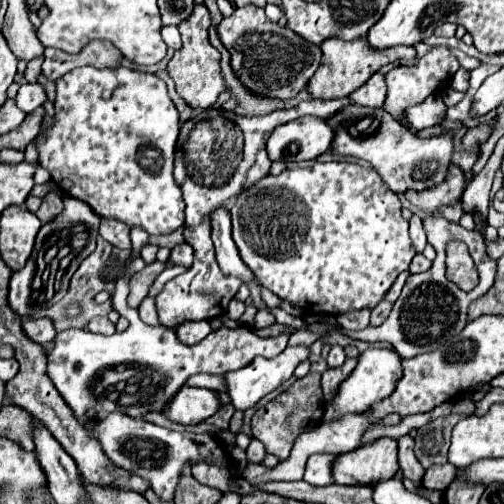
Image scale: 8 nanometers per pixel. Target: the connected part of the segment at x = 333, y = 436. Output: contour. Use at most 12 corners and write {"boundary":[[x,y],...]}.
{"boundary":[[365,414],[319,424],[297,436],[275,468],[247,464],[251,484],[303,480],[313,454],[345,454],[371,426],[399,424],[399,414]]}

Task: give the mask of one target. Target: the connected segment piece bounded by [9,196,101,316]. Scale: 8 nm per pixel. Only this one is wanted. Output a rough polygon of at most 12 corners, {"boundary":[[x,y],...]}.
{"boundary":[[63,198],[11,276],[9,306],[33,316],[65,296],[97,246],[101,216]]}

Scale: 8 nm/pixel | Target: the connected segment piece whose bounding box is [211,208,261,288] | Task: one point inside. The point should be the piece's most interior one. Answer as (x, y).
(228, 257)

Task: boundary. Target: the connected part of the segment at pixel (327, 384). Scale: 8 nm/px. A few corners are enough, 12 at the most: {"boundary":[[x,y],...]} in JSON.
{"boundary":[[357,358],[323,372],[325,400],[333,396],[341,380],[353,372]]}

